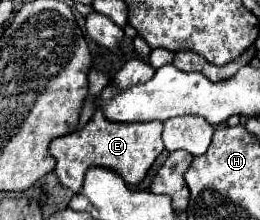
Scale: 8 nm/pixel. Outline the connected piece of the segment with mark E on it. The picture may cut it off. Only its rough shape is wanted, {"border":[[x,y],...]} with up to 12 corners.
{"border":[[101,109],[49,143],[59,181],[89,167],[137,185],[163,151],[163,123],[115,123]]}

